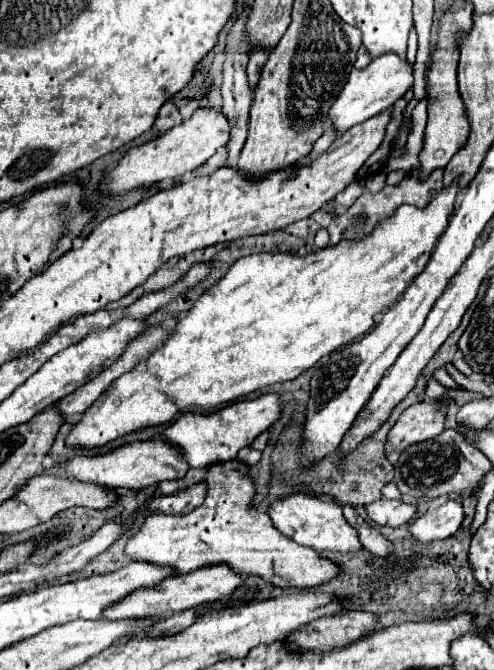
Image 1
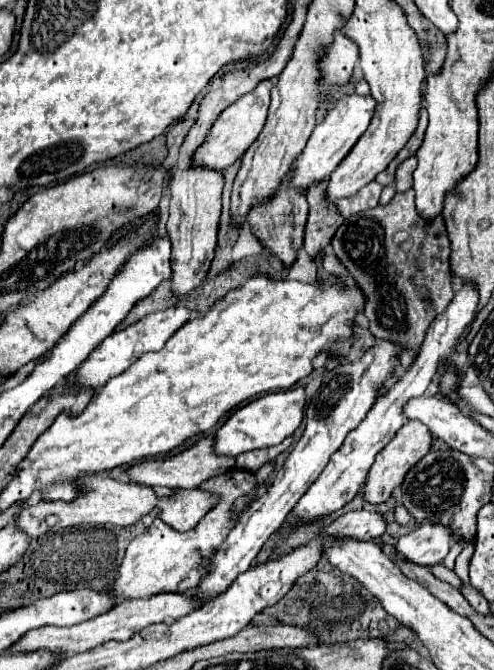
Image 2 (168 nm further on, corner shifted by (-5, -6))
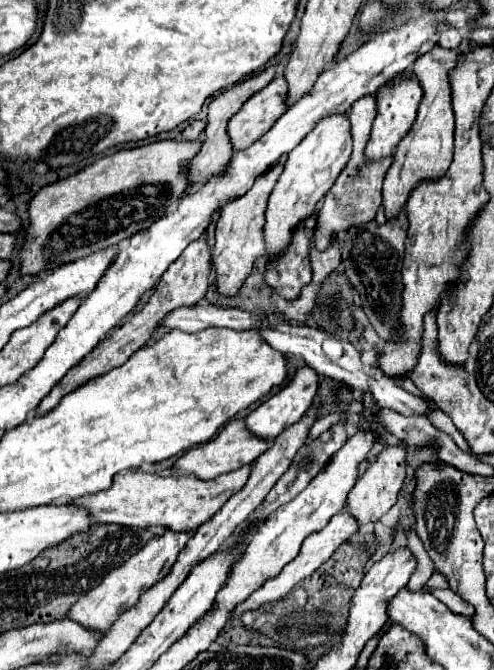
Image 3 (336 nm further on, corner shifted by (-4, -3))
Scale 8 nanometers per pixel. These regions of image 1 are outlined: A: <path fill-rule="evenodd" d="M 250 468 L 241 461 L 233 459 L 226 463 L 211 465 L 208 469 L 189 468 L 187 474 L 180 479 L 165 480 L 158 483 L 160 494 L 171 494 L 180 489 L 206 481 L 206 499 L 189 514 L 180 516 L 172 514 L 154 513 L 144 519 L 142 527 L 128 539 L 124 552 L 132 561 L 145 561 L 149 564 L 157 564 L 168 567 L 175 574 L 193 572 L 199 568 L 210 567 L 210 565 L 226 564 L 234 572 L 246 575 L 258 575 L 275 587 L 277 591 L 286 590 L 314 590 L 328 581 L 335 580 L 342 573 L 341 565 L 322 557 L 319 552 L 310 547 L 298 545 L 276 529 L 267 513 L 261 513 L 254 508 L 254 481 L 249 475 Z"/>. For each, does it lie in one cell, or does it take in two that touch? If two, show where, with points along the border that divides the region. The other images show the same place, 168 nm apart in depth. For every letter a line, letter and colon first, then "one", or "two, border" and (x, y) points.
A: one

